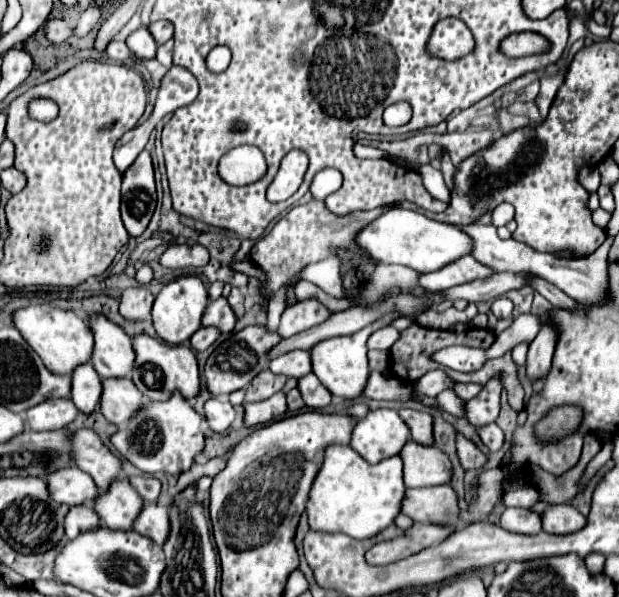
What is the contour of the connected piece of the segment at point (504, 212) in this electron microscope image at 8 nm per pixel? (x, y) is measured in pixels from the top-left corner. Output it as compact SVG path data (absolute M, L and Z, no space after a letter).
M501 203L493 209L493 225L501 227L505 223L509 223L513 219L513 205L509 203Z

